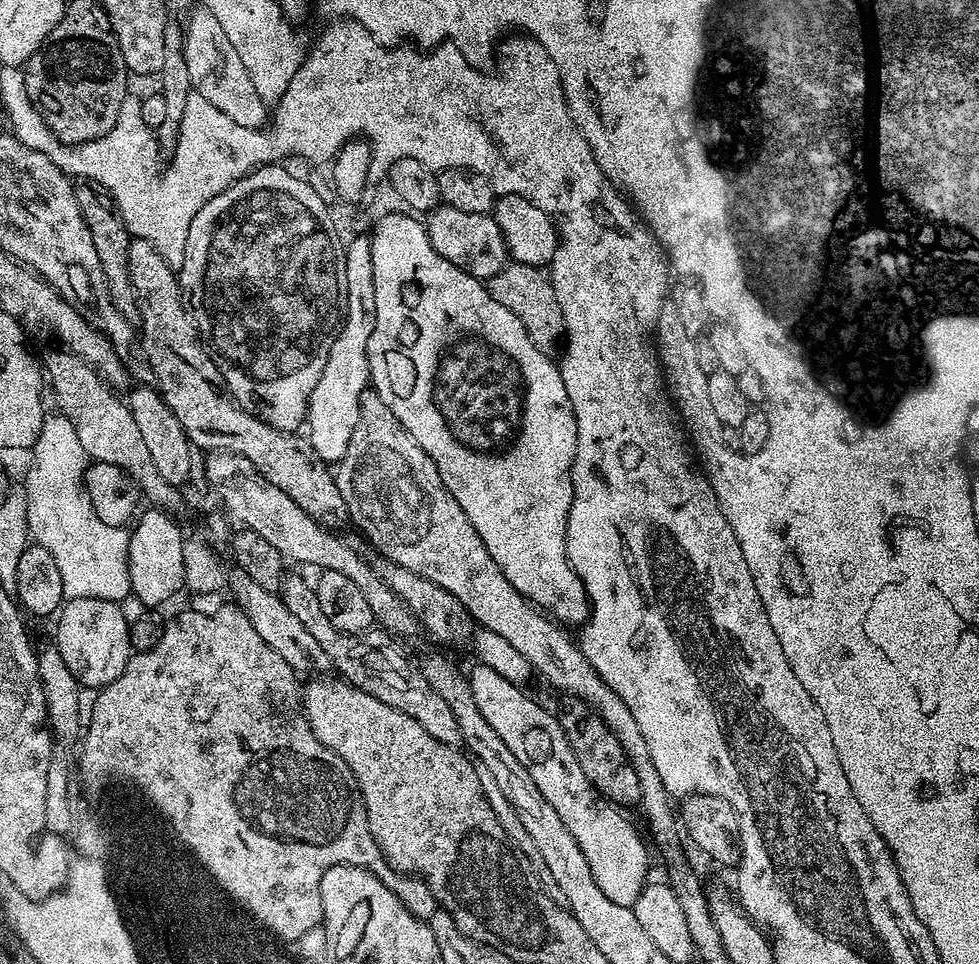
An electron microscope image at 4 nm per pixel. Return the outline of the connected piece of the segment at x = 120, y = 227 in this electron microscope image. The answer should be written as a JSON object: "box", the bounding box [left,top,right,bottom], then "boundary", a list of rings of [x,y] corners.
{"box":[75,182,140,321],"boundary":[[[80,182],[75,185],[76,201],[82,210],[82,218],[90,230],[90,238],[94,238],[94,250],[98,250],[98,262],[102,262],[102,274],[106,278],[106,286],[114,306],[130,321],[139,321],[140,311],[136,305],[136,295],[130,282],[130,242],[128,228],[122,222],[120,211],[101,184]]]}

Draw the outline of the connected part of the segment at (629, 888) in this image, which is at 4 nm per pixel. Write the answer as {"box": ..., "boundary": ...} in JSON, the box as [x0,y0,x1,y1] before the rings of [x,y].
{"box":[467,663,649,905],"boundary":[[[477,663],[475,667],[473,672],[467,673],[467,678],[470,694],[474,694],[474,703],[478,705],[482,718],[490,722],[498,738],[502,738],[502,742],[506,742],[506,747],[513,752],[514,758],[526,766],[542,798],[554,806],[566,830],[574,834],[574,842],[578,842],[586,862],[590,862],[594,882],[602,886],[602,894],[606,894],[610,902],[634,905],[649,879],[649,845],[646,840],[644,845],[635,826],[620,813],[623,811],[612,801],[605,800],[590,778],[582,774],[582,766],[578,766],[578,758],[574,758],[574,750],[570,750],[570,742],[566,742],[559,719],[553,713],[551,716],[538,701],[531,700],[521,685],[506,682],[498,670],[490,670],[490,666],[482,663]]]}

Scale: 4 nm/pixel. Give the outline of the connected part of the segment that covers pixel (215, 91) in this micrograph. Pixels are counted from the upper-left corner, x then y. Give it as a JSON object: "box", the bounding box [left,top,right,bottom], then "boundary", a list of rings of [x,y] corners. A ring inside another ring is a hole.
{"box":[182,8,270,129],"boundary":[[[205,8],[195,9],[190,15],[182,31],[186,70],[189,71],[193,91],[237,122],[238,126],[263,129],[270,118],[269,107],[259,97],[249,71],[231,45],[230,38],[226,37],[222,24]]]}

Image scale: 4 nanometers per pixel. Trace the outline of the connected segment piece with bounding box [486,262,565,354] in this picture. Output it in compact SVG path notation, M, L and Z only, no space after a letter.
M509 262L486 281L486 287L494 302L502 302L506 310L518 314L522 326L526 326L526 334L530 334L530 342L538 350L552 354L556 347L556 351L561 347L565 339L562 306L558 306L558 294L554 294L554 286L544 268Z

